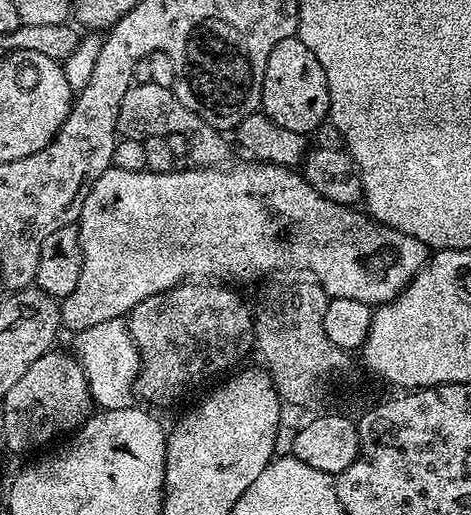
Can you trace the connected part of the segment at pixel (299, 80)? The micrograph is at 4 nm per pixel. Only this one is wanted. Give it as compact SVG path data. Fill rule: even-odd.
M298 37L278 41L270 58L266 60L266 73L262 81L262 97L260 106L263 114L274 121L274 125L282 125L282 129L294 129L301 133L309 133L320 122L328 119L330 93L326 85L326 73L322 73L322 65L318 65L318 57L306 49L306 45Z

